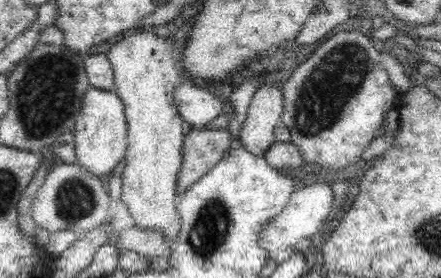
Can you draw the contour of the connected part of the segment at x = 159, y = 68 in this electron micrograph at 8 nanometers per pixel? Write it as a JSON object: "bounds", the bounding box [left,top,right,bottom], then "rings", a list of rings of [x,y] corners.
{"bounds":[106,23,190,245],"rings":[[[184,23],[168,36],[157,35],[148,30],[134,30],[132,35],[125,35],[121,40],[109,46],[106,55],[112,63],[115,78],[116,93],[124,103],[125,117],[127,120],[127,151],[125,152],[126,165],[120,175],[123,180],[122,200],[127,204],[130,214],[138,222],[140,228],[159,230],[165,236],[166,245],[172,238],[176,238],[180,230],[180,215],[176,211],[176,174],[180,170],[183,160],[183,144],[187,127],[178,112],[174,102],[176,86],[182,81],[176,55],[184,47],[185,38],[190,35],[190,25]]]}

